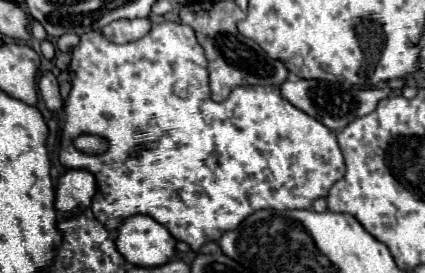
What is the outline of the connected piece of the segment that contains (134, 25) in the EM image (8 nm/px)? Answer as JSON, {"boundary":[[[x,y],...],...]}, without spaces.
{"boundary":[[[134,18],[134,20],[114,20],[108,26],[102,28],[102,34],[106,40],[116,44],[126,44],[132,40],[140,40],[150,32],[150,20],[148,18]]]}

